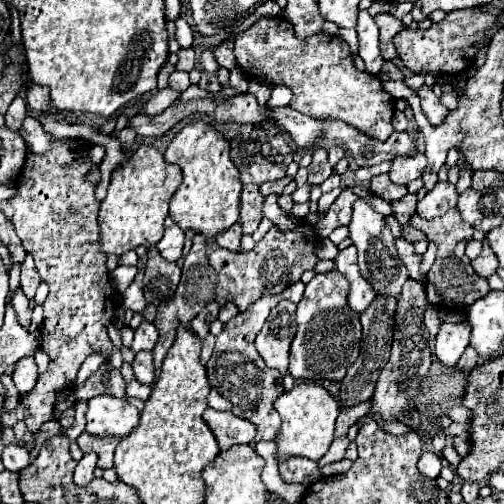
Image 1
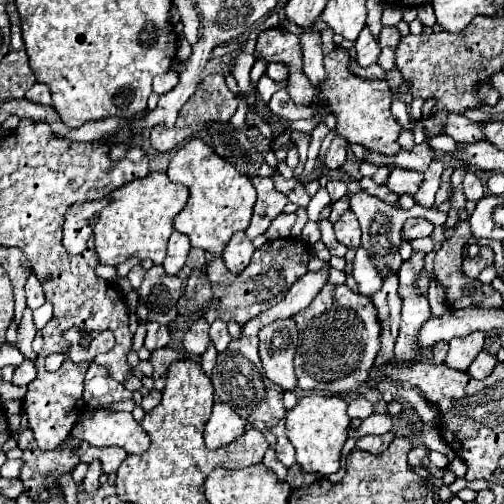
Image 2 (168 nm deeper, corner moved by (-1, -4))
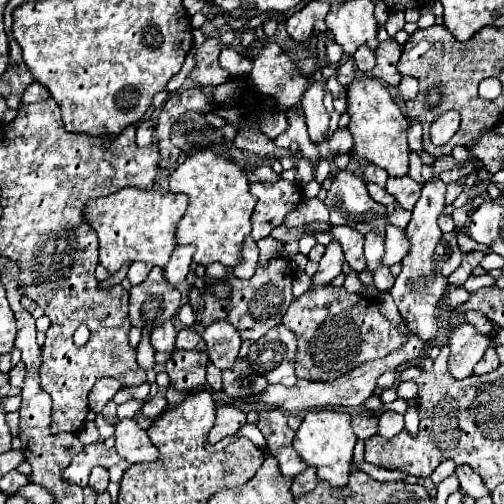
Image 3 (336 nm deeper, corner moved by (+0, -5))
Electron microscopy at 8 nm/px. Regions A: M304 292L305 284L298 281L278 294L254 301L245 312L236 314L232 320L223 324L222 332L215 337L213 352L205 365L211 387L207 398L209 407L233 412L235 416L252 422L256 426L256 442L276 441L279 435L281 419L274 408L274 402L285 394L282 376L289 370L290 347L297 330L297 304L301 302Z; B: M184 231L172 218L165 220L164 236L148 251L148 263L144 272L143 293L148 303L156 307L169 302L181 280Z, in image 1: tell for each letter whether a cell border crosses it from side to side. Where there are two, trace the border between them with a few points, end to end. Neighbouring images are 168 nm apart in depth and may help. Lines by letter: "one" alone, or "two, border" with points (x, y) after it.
A: two, border (296, 305), (282, 300), (267, 315), (254, 339), (261, 360), (282, 375)
B: two, border (154, 247), (165, 259), (179, 262)

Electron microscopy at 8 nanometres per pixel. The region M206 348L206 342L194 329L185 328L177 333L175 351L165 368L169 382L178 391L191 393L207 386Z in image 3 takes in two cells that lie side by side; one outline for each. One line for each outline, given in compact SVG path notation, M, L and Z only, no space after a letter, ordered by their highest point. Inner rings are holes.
M185 328L177 333L175 339L175 350L177 351L191 351L196 350L206 352L206 342L202 339L194 329Z
M175 350L169 358L165 363L166 372L178 391L191 393L207 386L207 352Z

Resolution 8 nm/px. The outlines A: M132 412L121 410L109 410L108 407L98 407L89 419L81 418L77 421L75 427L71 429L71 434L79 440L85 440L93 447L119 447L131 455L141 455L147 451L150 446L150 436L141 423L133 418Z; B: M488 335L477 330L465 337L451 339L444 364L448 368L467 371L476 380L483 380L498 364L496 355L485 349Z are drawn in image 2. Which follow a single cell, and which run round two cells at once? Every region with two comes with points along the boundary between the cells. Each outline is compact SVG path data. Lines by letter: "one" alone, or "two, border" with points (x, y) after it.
A: one
B: two, border (484, 349), (470, 362), (466, 370)

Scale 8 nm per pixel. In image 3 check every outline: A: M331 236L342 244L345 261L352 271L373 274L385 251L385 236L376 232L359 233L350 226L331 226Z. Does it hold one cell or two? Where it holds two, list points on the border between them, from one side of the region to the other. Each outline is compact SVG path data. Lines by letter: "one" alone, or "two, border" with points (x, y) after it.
A: two, border (365, 234), (362, 251), (366, 261), (366, 269)

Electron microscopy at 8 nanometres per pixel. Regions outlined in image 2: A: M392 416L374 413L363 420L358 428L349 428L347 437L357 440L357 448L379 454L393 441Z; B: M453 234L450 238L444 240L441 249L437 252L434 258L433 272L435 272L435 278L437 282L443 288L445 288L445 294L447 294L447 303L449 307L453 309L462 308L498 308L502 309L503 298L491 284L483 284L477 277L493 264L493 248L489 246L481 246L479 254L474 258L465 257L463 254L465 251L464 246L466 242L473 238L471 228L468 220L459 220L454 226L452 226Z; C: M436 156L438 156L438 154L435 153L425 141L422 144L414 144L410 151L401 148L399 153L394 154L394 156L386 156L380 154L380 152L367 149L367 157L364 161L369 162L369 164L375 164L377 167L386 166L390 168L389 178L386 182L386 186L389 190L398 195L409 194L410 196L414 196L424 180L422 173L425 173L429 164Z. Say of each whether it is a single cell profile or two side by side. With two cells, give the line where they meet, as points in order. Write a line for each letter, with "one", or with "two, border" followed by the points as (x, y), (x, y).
A: two, border (390, 431), (379, 434), (363, 434), (356, 439)
B: two, border (464, 258), (461, 264), (462, 271), (476, 279)
C: two, border (390, 169), (395, 166), (413, 169), (421, 173)

